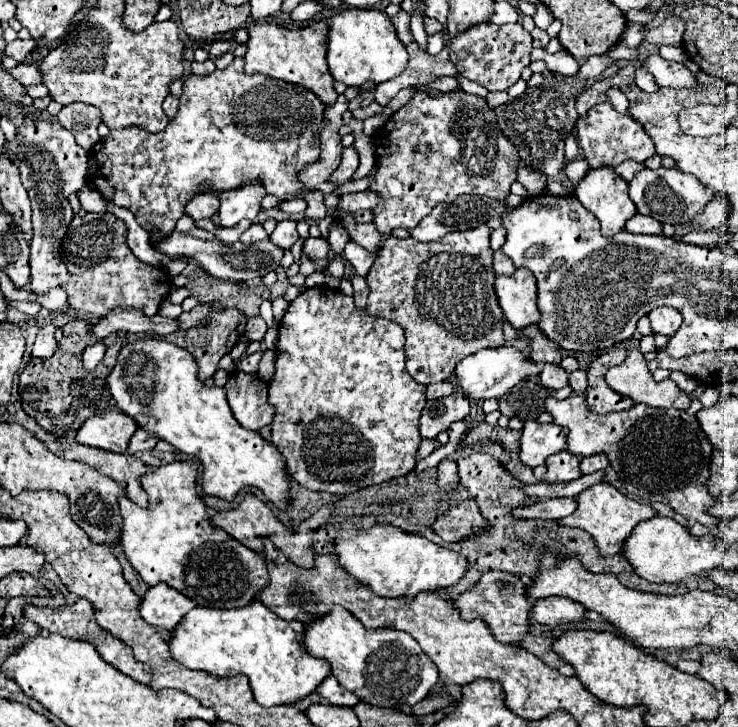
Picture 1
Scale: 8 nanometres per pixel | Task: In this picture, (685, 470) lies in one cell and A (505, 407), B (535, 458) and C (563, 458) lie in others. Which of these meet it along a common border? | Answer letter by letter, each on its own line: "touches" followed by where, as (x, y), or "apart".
A: touches (544, 398)
B: touches (565, 432)
C: touches (573, 453)

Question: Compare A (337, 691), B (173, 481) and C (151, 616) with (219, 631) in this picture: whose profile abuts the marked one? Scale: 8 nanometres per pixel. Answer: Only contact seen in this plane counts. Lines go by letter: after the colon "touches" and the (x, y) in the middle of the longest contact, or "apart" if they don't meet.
A: touches (321, 681)
B: touches (225, 608)
C: touches (183, 617)

